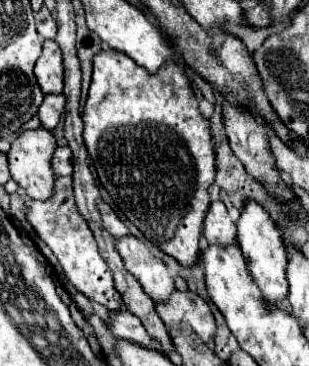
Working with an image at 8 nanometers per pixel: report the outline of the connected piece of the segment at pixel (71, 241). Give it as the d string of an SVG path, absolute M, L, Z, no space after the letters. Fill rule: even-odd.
M57 177L55 179L55 195L47 201L27 201L27 221L33 225L37 235L49 245L53 255L59 259L67 279L71 285L81 291L87 299L105 305L109 311L121 311L123 301L113 287L113 277L109 275L109 267L101 259L97 251L95 237L85 223L83 215L77 209L75 195L73 195L73 179L71 177Z

